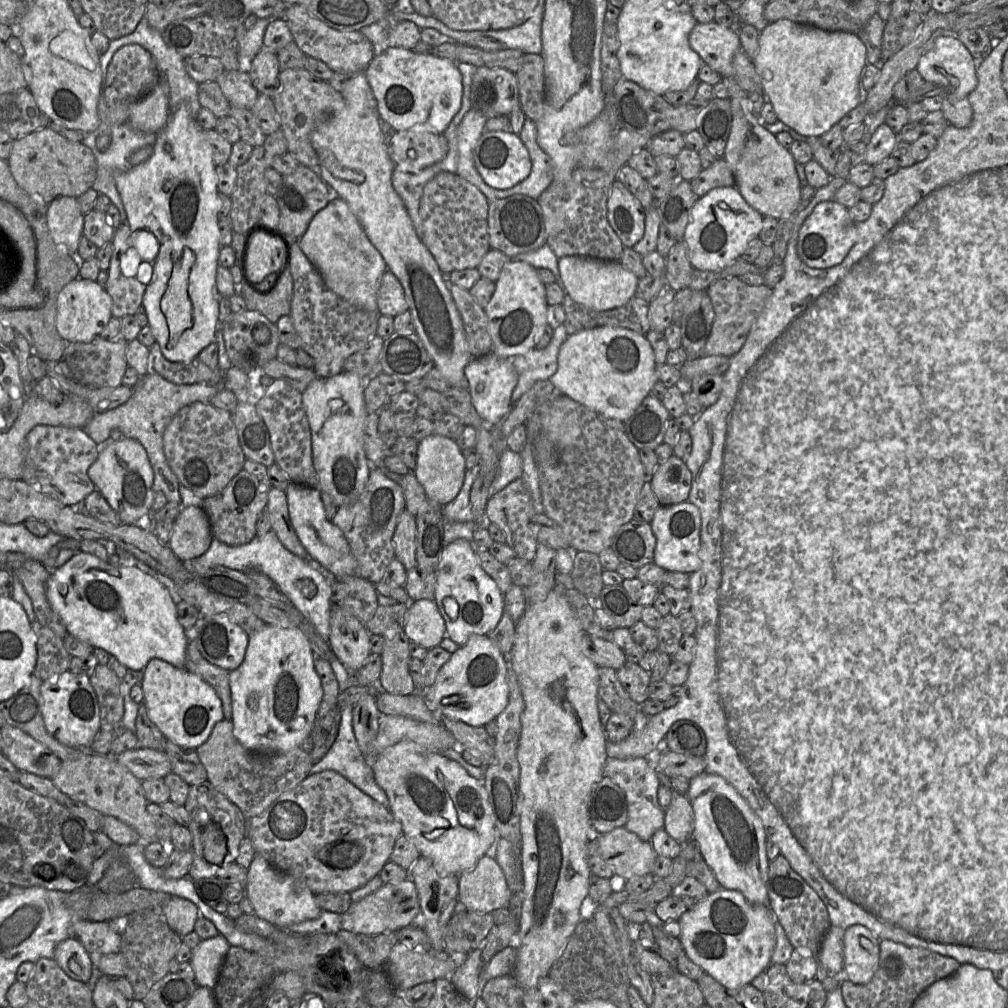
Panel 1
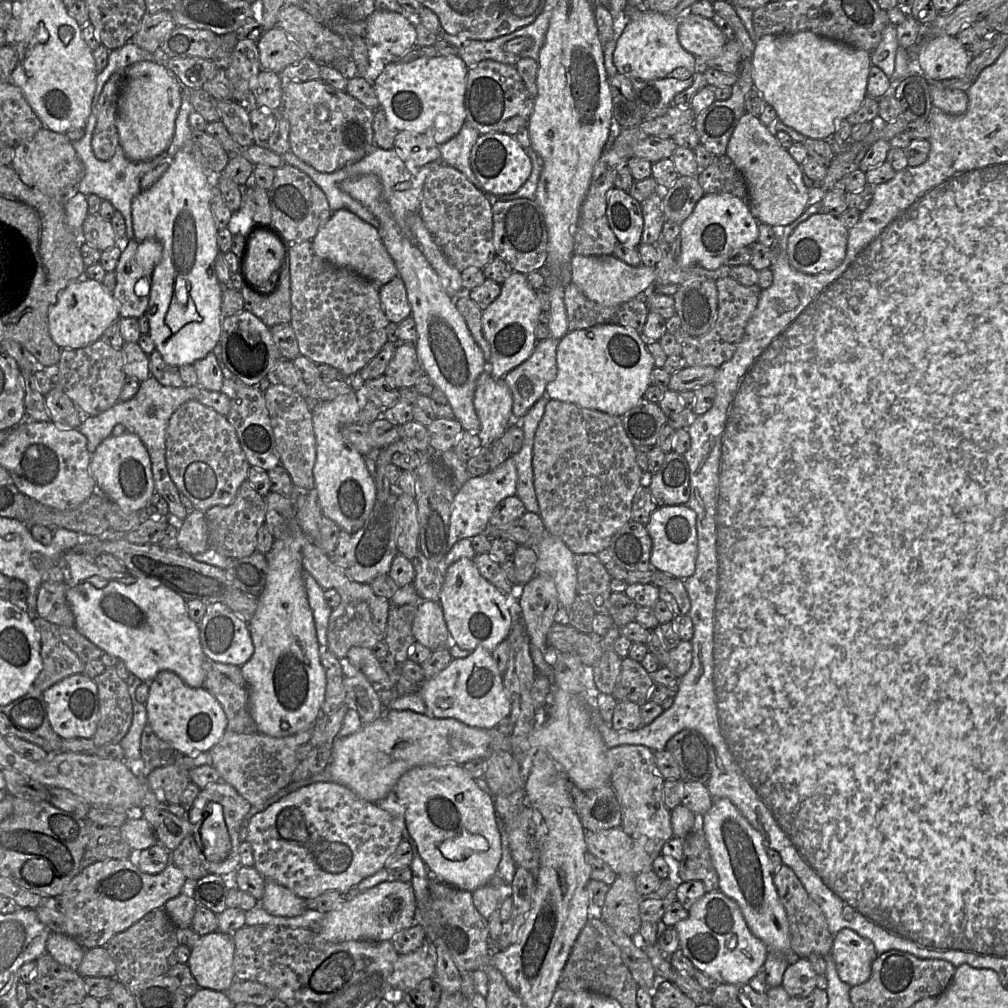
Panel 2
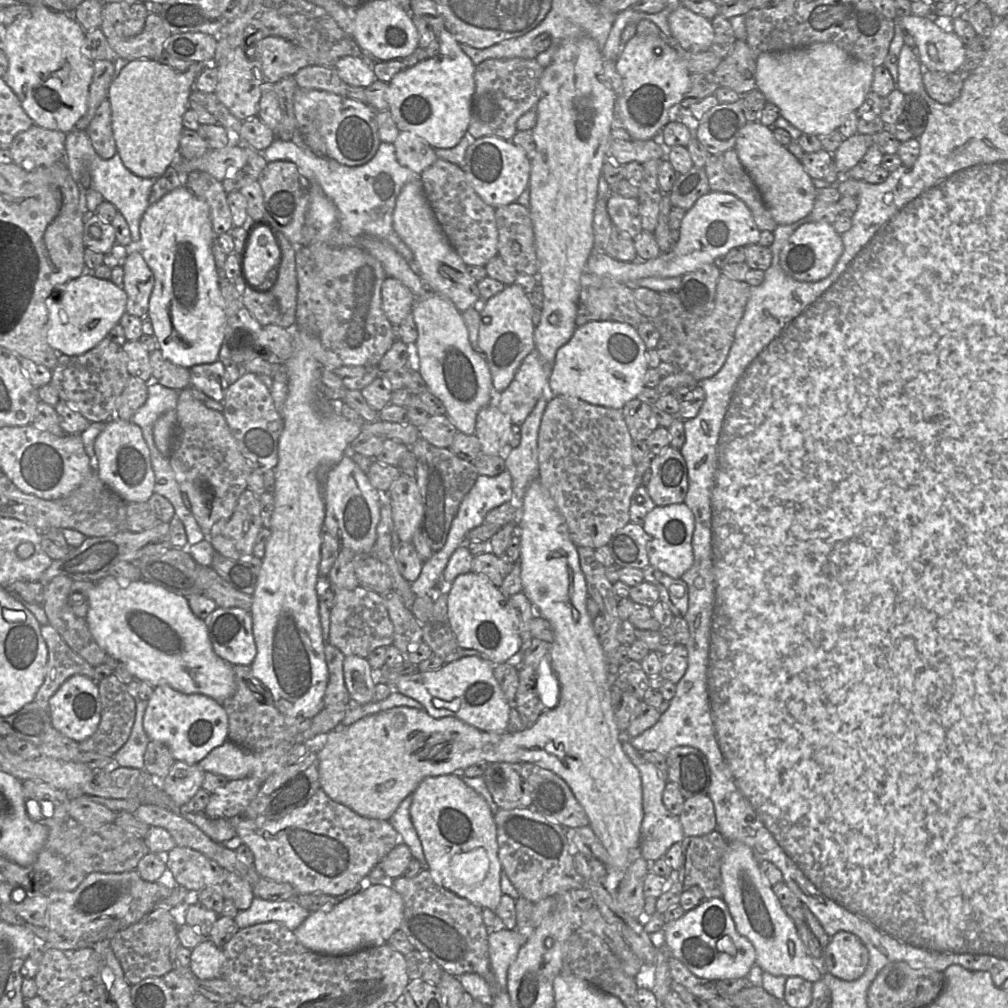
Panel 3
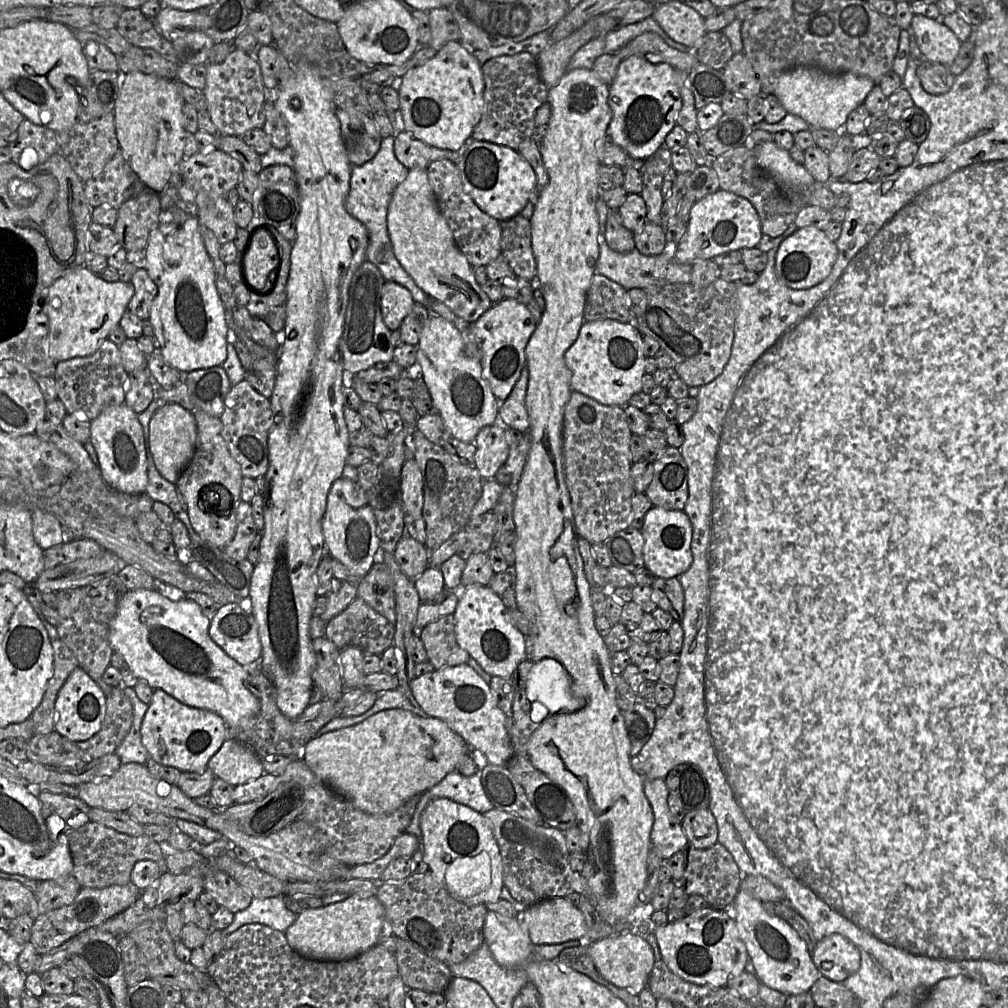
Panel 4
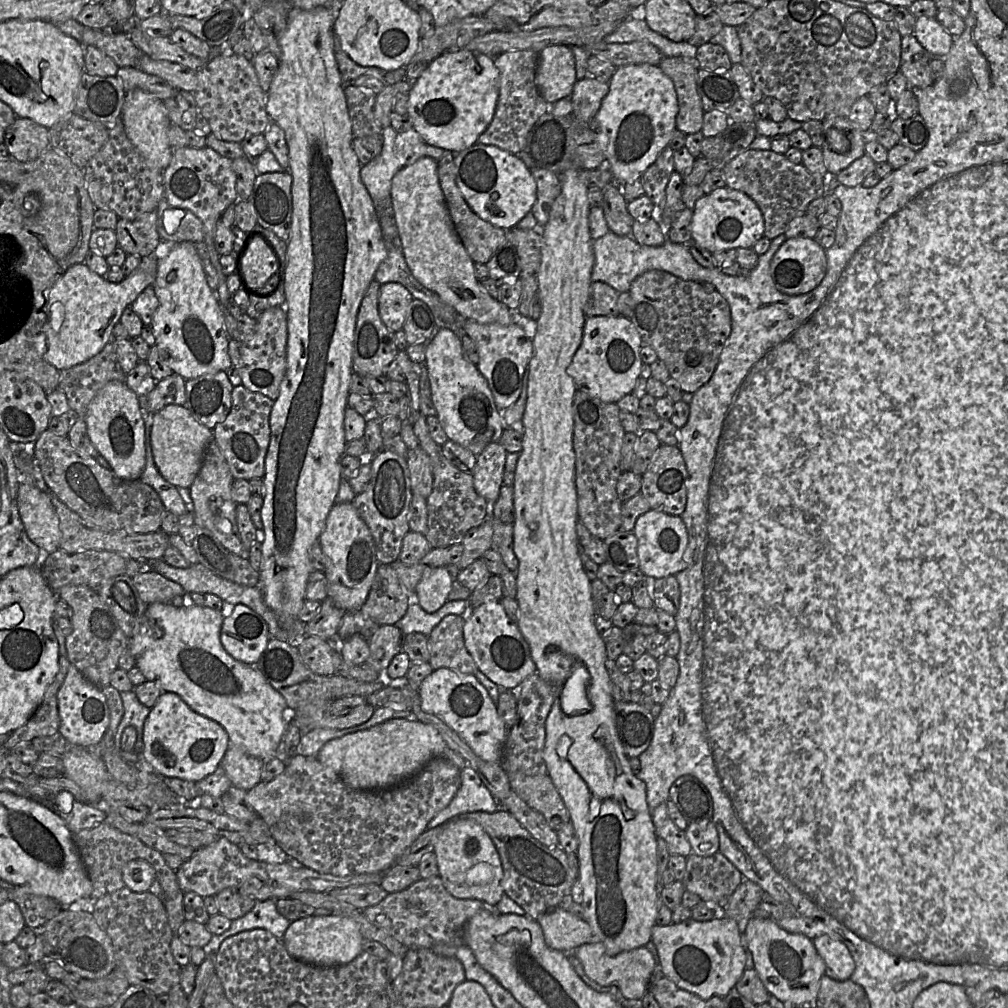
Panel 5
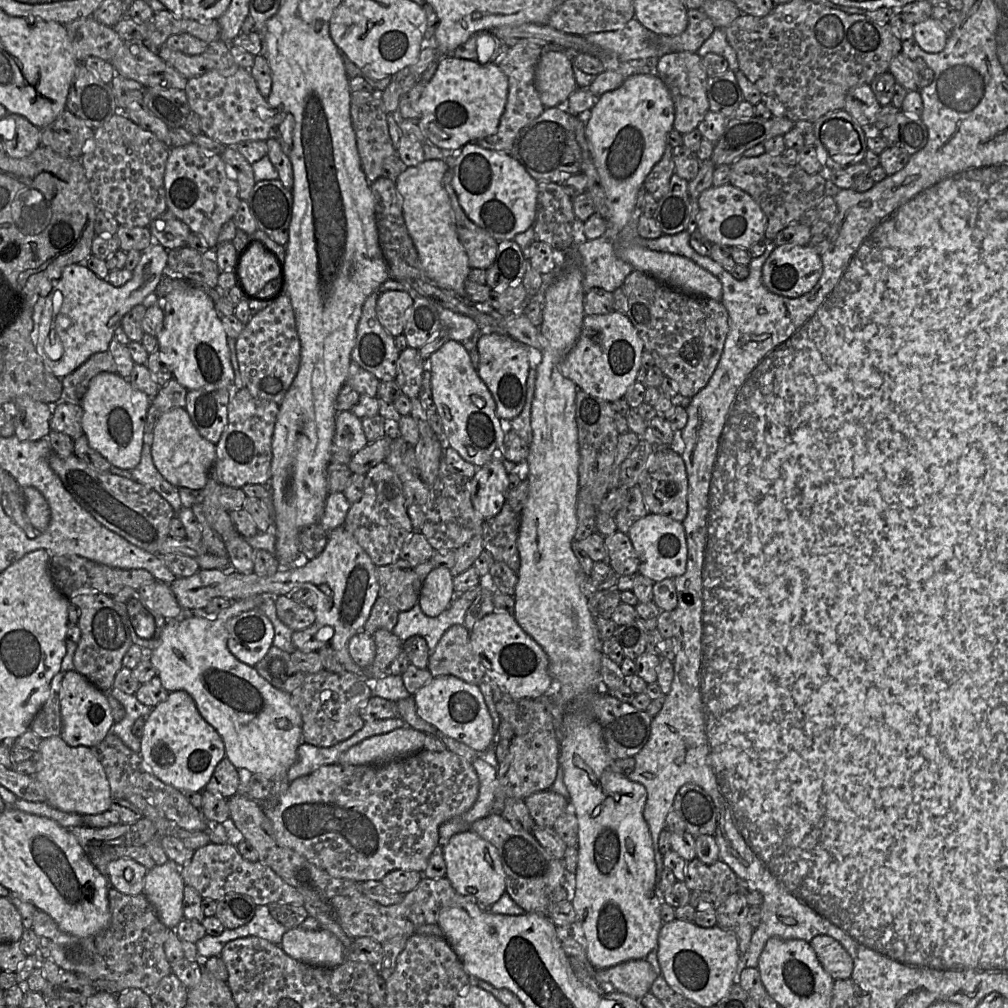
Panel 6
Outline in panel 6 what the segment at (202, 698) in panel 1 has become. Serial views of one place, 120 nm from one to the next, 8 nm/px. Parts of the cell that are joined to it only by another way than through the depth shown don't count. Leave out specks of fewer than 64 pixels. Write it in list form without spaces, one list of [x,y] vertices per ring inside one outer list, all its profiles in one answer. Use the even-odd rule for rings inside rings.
[[[178,690],[152,708],[141,737],[140,755],[145,766],[162,782],[179,790],[202,792],[217,764],[226,757],[218,732],[199,713],[193,698]]]

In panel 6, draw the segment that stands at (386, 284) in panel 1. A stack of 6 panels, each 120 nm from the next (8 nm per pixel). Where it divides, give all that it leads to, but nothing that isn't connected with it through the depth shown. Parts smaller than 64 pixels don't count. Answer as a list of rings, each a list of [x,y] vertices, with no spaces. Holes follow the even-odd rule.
[[[386,290],[379,294],[376,314],[384,329],[396,337],[403,334],[414,299],[405,291]]]

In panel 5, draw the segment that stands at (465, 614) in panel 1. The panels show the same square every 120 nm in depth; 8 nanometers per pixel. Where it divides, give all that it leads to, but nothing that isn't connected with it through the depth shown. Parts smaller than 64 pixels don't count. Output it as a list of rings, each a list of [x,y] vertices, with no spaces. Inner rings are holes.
[[[490,601],[473,609],[463,626],[465,648],[479,671],[503,690],[512,690],[525,678],[536,673],[529,646],[517,623],[506,614],[499,601]]]

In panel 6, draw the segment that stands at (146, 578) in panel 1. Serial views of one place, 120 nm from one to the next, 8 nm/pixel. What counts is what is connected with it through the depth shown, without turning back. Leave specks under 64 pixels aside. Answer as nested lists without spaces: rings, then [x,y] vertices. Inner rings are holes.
[[[257,594],[244,599],[232,600],[232,605],[216,615],[208,613],[207,618],[191,617],[182,620],[168,620],[164,626],[159,644],[149,652],[151,663],[156,669],[163,687],[169,691],[183,690],[195,701],[203,719],[220,735],[225,745],[226,757],[238,769],[246,769],[252,774],[273,778],[286,773],[297,758],[298,746],[302,739],[302,718],[294,706],[291,694],[273,687],[261,677],[255,667],[239,661],[228,649],[228,624],[238,614],[257,609],[267,598],[277,596]]]

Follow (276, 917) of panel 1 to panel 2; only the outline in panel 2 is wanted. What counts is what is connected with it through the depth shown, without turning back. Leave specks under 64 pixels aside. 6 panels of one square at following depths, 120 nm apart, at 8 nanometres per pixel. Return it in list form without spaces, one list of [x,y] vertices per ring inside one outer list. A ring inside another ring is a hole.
[[[265,880],[264,894],[259,902],[268,913],[276,916],[294,917],[307,909],[306,899],[272,880]]]

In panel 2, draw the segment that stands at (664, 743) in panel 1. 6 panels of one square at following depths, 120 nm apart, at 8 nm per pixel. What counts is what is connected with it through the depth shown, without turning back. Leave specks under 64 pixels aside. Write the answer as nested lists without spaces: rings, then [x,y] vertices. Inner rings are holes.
[[[689,729],[678,732],[668,740],[665,750],[678,763],[682,782],[707,785],[710,777],[709,748],[697,732]]]

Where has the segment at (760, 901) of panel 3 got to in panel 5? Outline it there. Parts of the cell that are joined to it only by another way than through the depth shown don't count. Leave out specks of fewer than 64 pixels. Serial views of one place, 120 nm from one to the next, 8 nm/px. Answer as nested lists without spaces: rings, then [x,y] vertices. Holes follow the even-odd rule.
[[[755,916],[751,917],[742,935],[744,947],[752,953],[754,969],[771,995],[794,1005],[815,1002],[826,967],[811,939],[784,930],[773,919]]]

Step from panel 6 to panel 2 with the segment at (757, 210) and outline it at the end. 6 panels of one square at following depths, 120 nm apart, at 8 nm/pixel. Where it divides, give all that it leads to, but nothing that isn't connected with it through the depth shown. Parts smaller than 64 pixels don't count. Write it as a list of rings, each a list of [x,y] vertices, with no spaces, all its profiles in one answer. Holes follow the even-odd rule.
[[[705,194],[681,224],[681,254],[677,260],[685,268],[715,270],[723,266],[736,249],[759,243],[758,236],[759,222],[752,214],[748,202],[732,194]],[[574,254],[570,261],[571,280],[584,295],[602,305],[615,306],[645,294],[655,285],[655,268],[643,264],[634,267],[612,255],[583,256]]]

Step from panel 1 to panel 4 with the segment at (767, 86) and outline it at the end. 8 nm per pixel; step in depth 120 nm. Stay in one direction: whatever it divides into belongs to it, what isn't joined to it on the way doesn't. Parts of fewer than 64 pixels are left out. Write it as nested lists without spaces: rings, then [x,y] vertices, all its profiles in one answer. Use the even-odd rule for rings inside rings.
[[[797,67],[779,76],[774,95],[787,113],[801,117],[810,127],[842,130],[848,115],[864,103],[875,84],[871,78],[851,72],[832,74],[818,68]]]

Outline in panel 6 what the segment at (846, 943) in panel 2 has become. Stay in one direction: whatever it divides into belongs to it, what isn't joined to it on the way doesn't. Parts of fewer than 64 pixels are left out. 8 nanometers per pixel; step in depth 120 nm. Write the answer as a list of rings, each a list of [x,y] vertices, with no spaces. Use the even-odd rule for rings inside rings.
[[[818,935],[809,943],[824,970],[834,980],[851,978],[853,959],[837,940],[828,935]]]

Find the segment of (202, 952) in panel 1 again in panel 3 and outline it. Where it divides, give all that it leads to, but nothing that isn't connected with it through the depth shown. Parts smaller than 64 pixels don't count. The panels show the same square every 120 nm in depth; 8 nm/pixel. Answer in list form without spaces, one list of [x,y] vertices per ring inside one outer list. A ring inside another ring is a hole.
[[[205,938],[191,950],[189,968],[199,979],[216,979],[221,977],[224,961],[222,948],[218,948]]]

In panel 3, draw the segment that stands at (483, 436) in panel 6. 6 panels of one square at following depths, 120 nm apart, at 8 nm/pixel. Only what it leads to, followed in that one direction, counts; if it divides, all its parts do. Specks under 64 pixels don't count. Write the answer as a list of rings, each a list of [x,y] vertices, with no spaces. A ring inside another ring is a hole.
[[[428,291],[417,297],[412,308],[412,315],[417,326],[418,337],[415,345],[408,345],[412,353],[419,358],[419,371],[428,389],[437,396],[446,408],[446,414],[459,432],[475,434],[476,417],[479,410],[490,404],[492,397],[492,378],[487,361],[482,354],[474,351],[468,336],[468,330],[461,312],[445,296]]]

